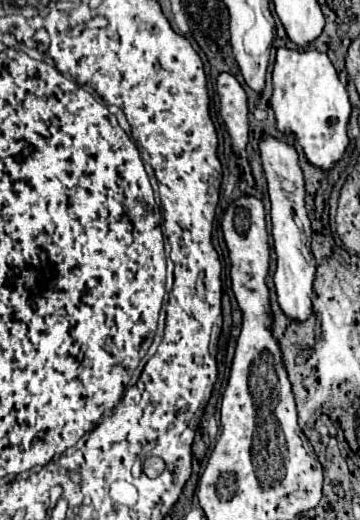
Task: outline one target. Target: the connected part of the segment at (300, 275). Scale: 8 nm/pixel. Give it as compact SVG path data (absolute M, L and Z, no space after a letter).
M262 136L260 140L260 158L264 176L268 182L270 196L270 216L272 216L272 238L274 250L278 256L278 268L274 274L274 286L278 292L278 302L284 314L292 320L306 320L312 314L312 282L316 274L316 262L310 252L310 220L306 212L306 188L304 174L298 164L298 152L292 144L278 140L274 136Z

